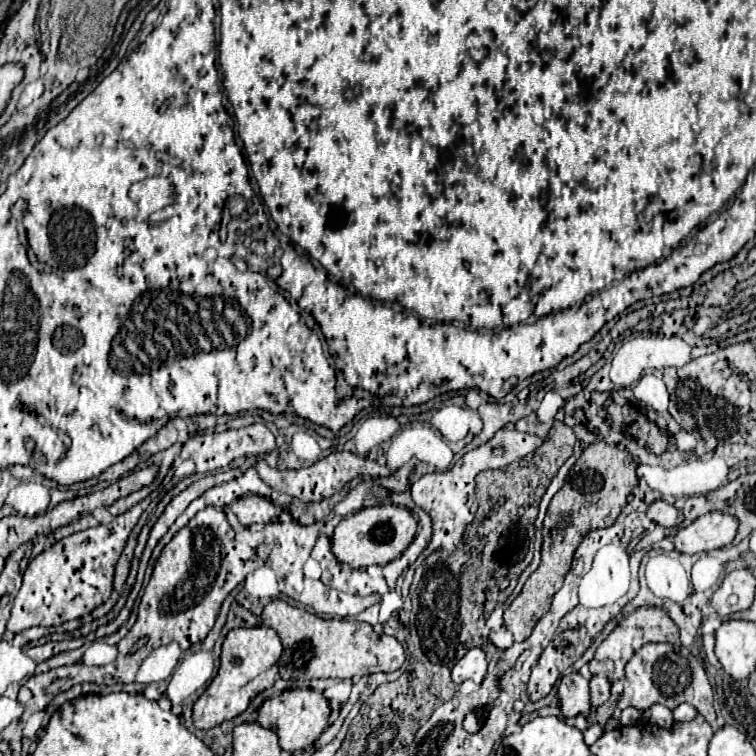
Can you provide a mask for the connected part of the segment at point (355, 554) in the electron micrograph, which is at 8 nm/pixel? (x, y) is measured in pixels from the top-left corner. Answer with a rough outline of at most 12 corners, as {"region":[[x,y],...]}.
{"region":[[378,504],[344,518],[334,556],[386,566],[414,540],[414,514]]}

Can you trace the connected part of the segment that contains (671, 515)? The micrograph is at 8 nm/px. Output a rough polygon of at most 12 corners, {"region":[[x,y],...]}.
{"region":[[664,500],[648,508],[648,518],[664,528],[680,524],[680,510]]}

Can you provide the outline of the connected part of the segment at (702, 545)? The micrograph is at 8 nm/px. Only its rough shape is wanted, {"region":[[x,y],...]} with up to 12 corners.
{"region":[[708,512],[674,536],[682,554],[732,544],[738,520]]}

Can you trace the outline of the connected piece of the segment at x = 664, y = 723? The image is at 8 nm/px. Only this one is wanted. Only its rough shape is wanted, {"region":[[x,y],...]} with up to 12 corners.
{"region":[[654,704],[644,712],[650,724],[672,728],[672,710]]}

